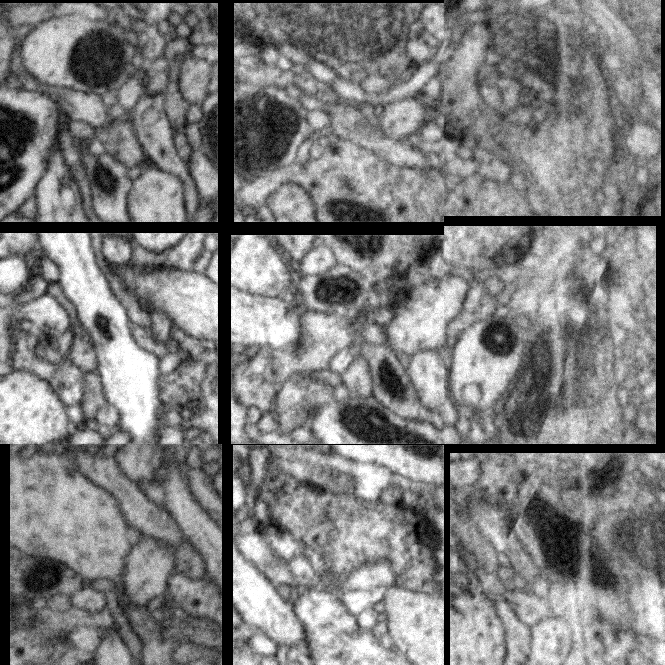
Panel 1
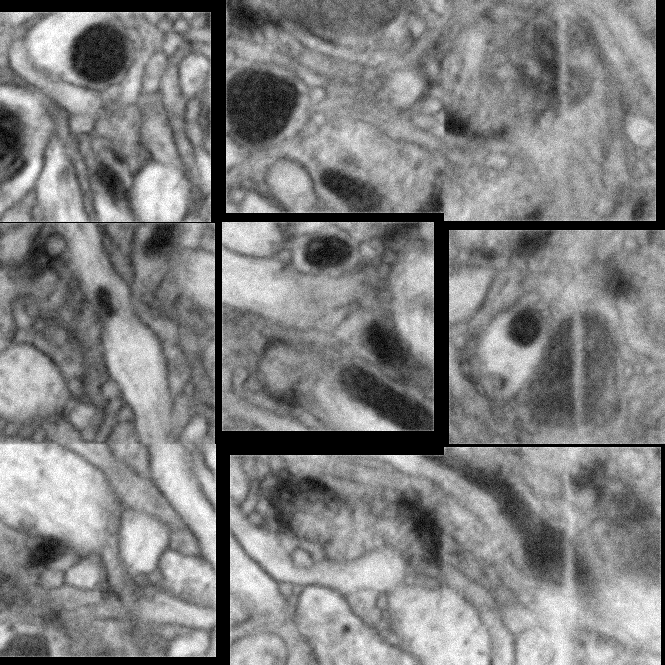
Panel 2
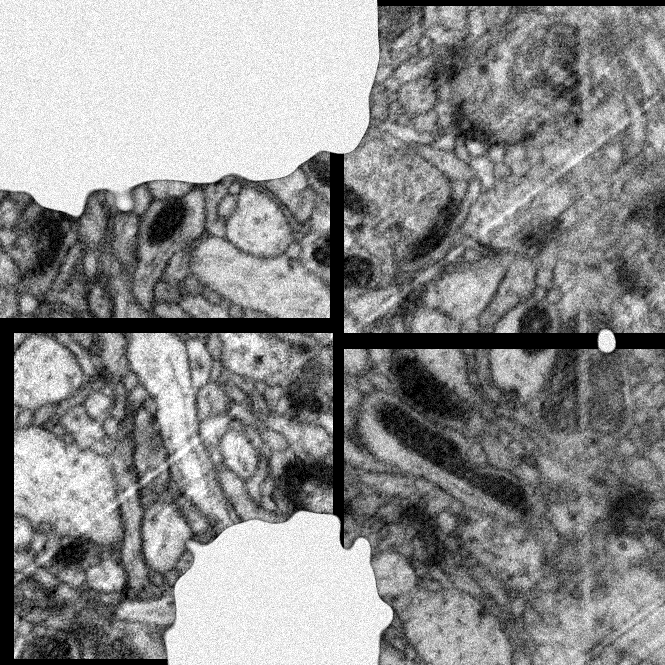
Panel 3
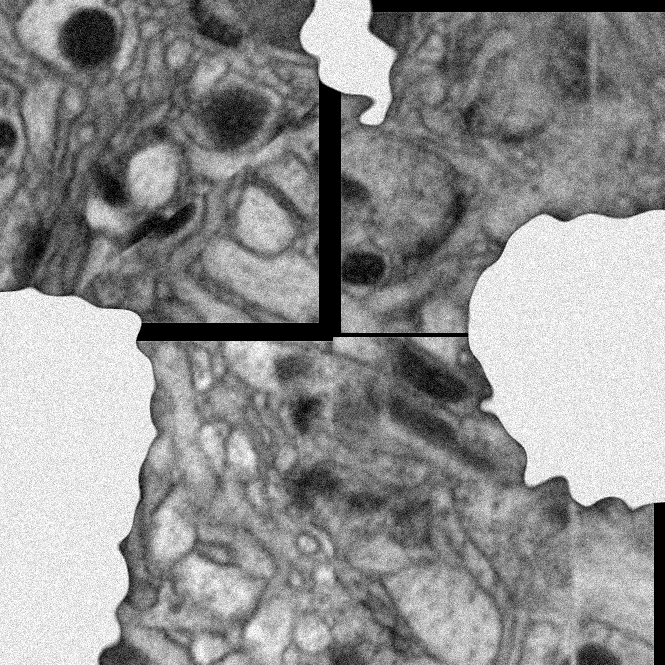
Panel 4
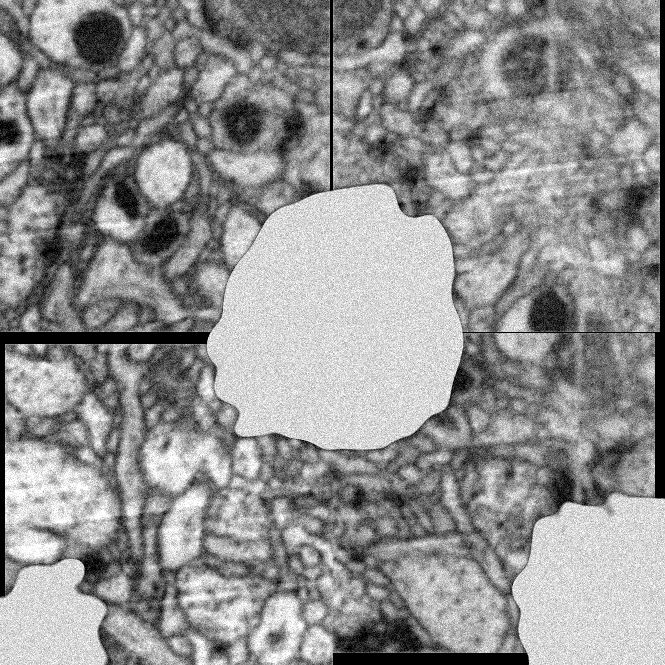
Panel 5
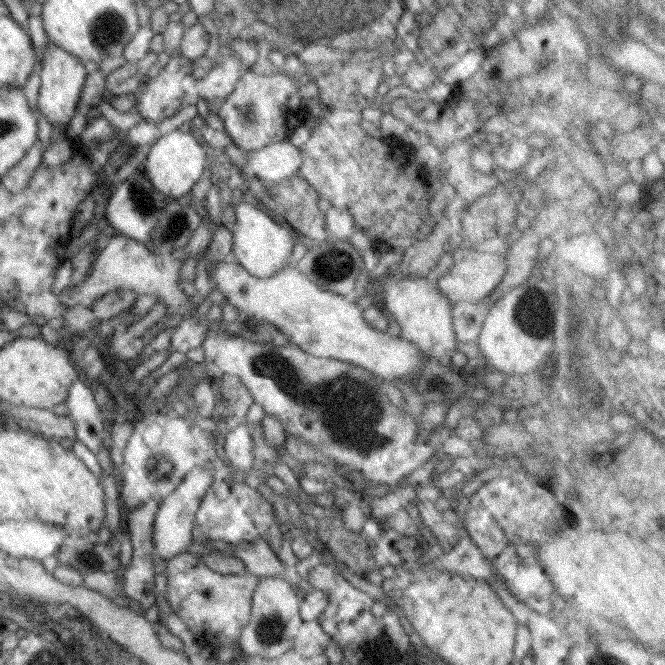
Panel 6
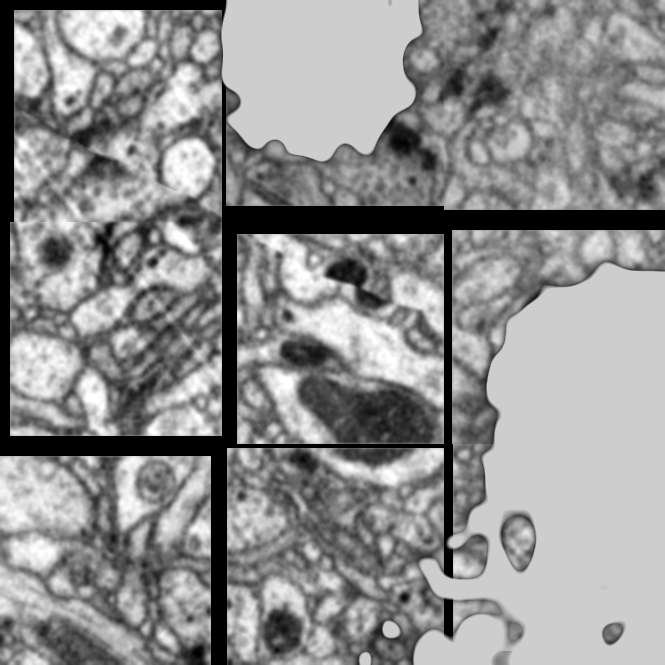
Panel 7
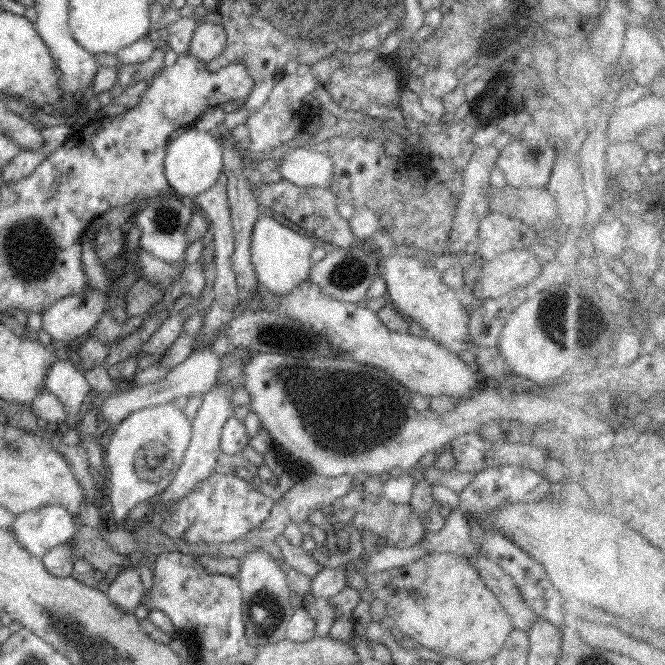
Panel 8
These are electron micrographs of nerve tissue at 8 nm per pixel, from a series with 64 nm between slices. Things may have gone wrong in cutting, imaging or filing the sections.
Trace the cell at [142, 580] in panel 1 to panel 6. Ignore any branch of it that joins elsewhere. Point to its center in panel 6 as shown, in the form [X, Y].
[173, 533]

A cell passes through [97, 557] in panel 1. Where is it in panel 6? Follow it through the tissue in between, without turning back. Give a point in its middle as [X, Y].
[21, 476]

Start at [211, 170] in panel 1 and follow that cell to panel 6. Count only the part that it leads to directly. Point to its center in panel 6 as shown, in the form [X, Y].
[278, 161]

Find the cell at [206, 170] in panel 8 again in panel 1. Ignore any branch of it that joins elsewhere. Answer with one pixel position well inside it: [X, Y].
[157, 206]

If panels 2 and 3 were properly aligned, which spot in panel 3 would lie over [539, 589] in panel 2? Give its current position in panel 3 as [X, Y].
[555, 601]

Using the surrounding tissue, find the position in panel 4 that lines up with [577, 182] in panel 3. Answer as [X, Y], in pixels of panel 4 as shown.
[586, 178]

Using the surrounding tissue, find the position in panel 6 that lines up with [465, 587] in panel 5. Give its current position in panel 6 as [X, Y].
[470, 606]

